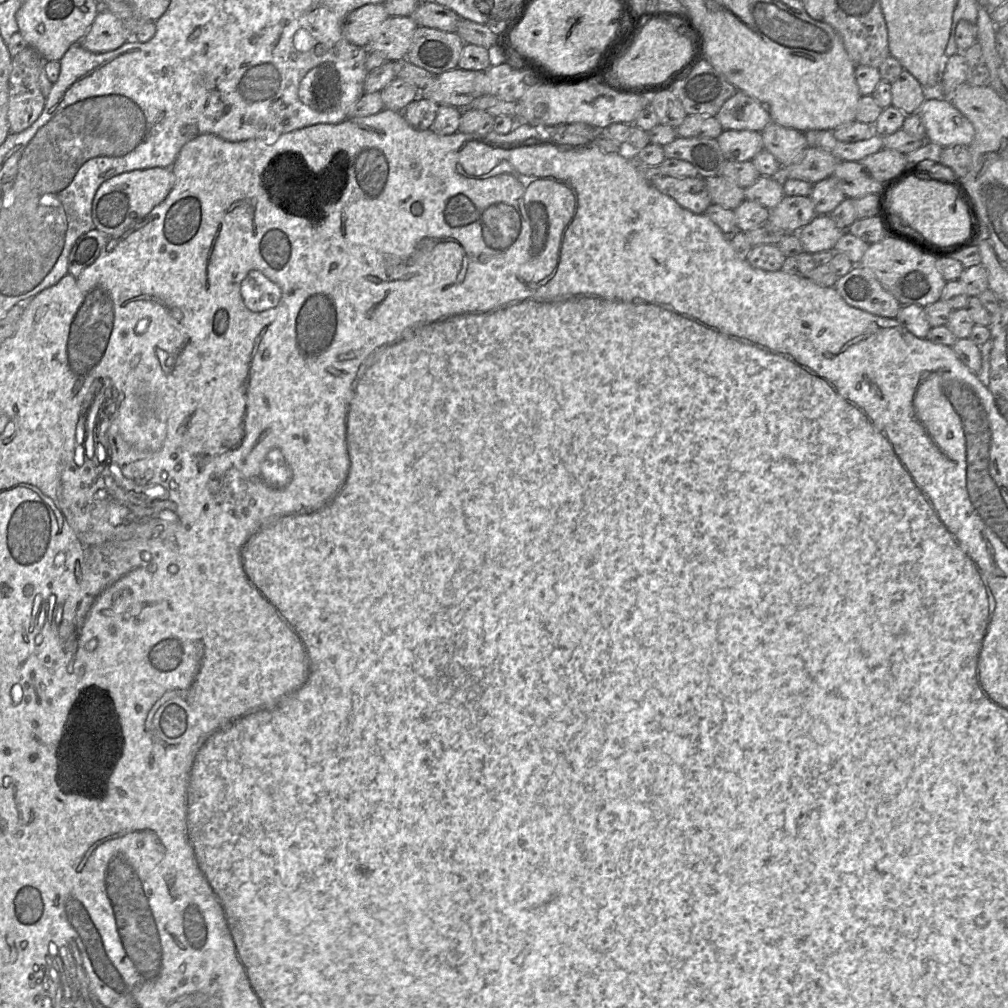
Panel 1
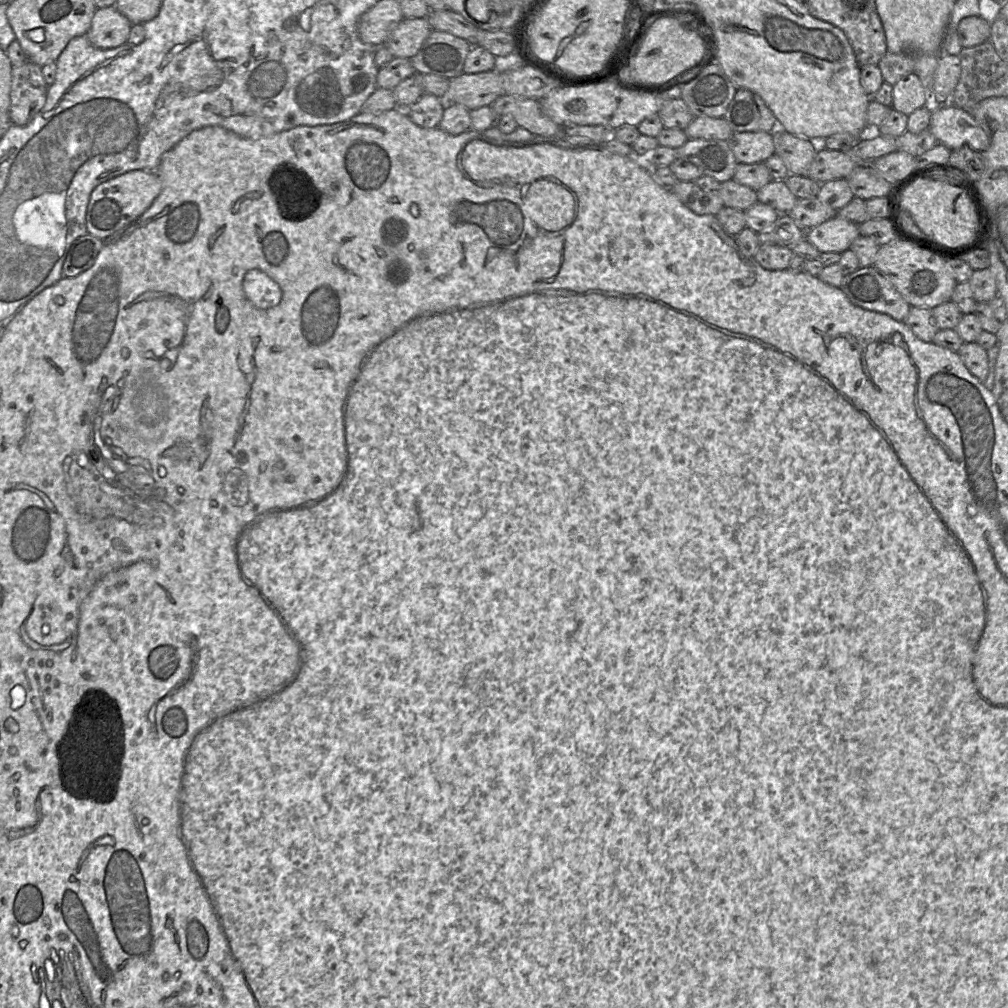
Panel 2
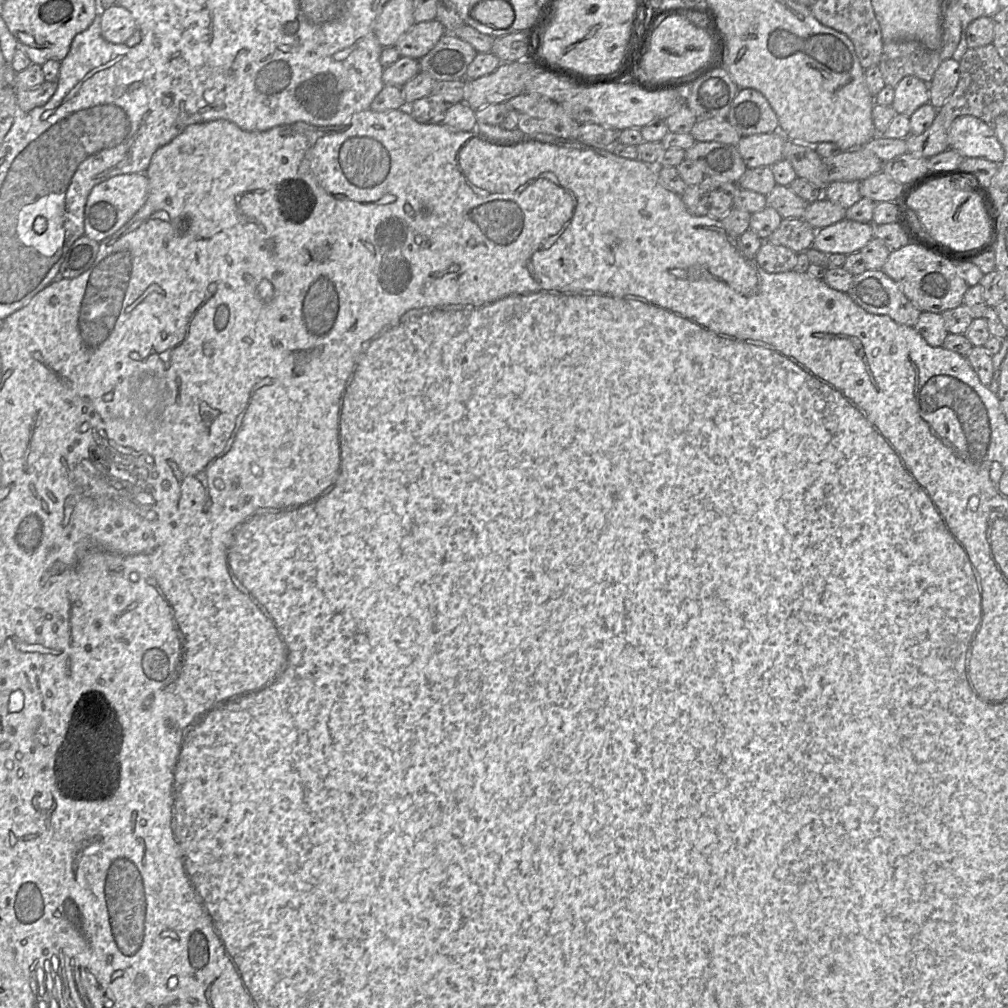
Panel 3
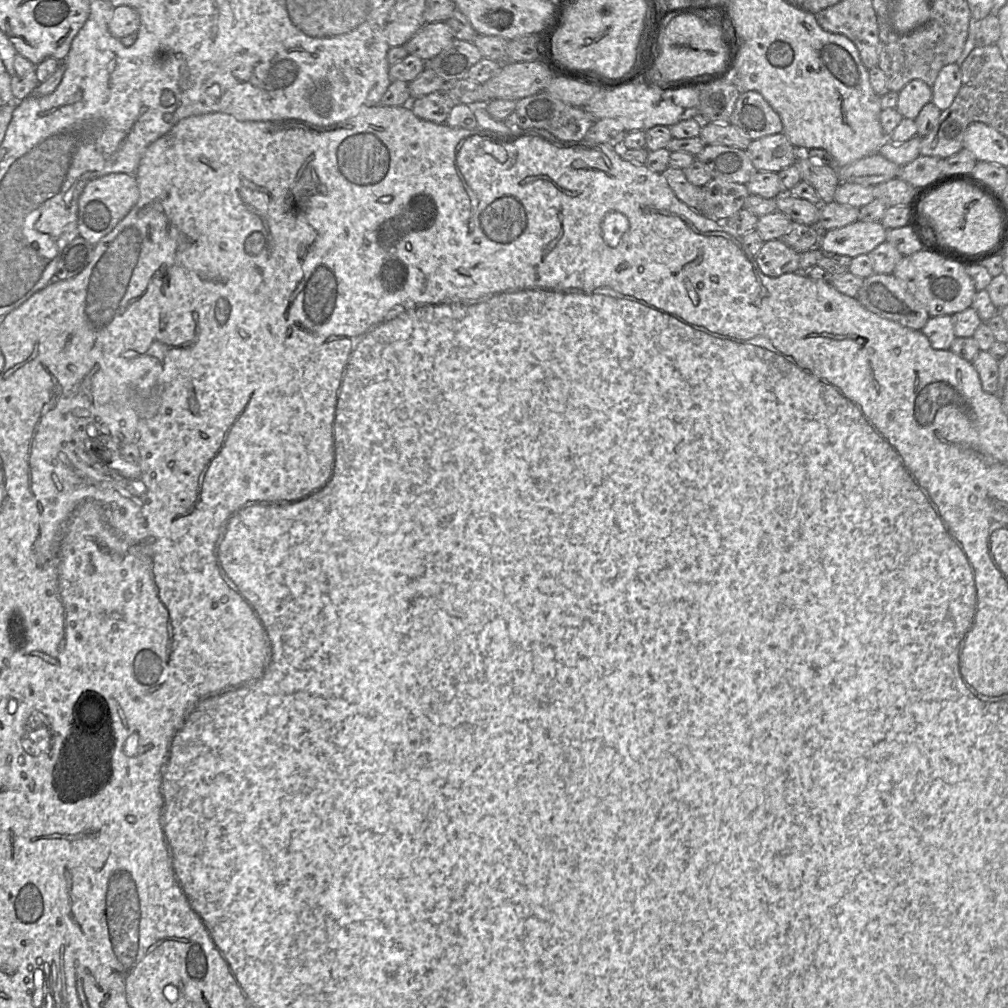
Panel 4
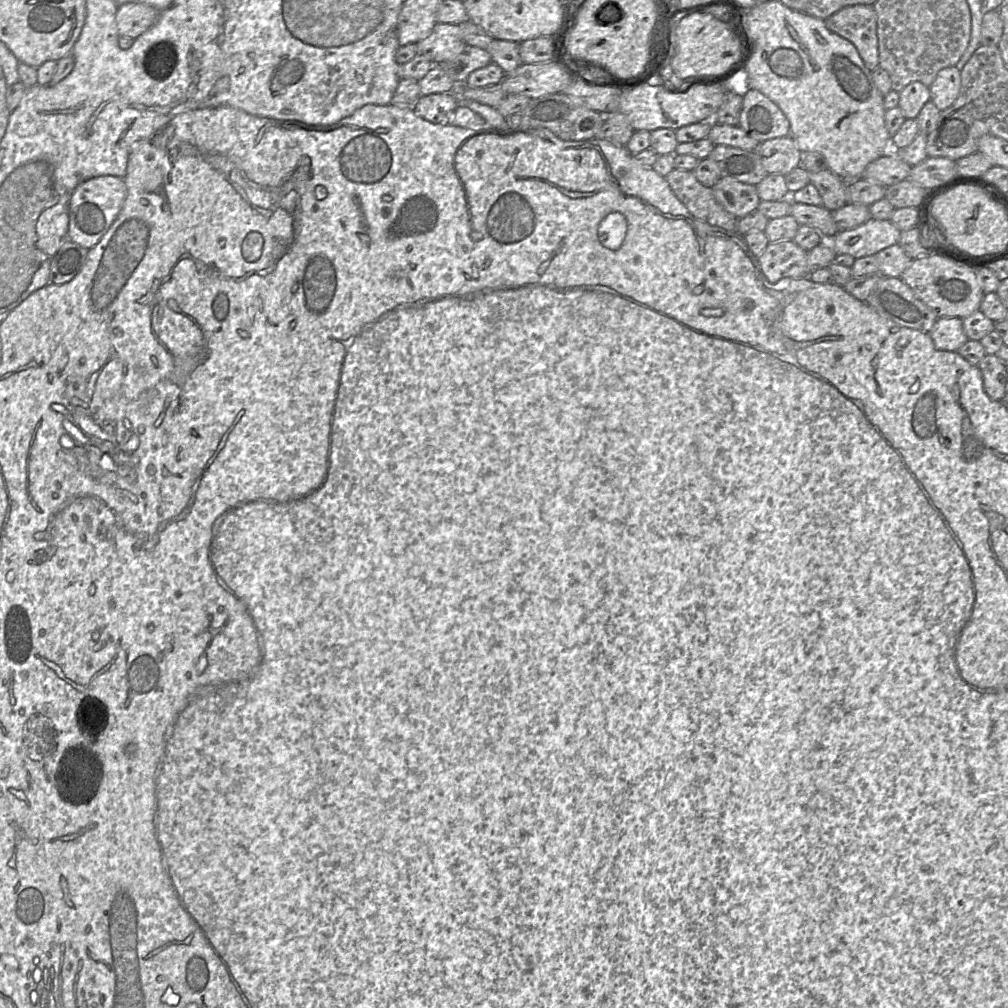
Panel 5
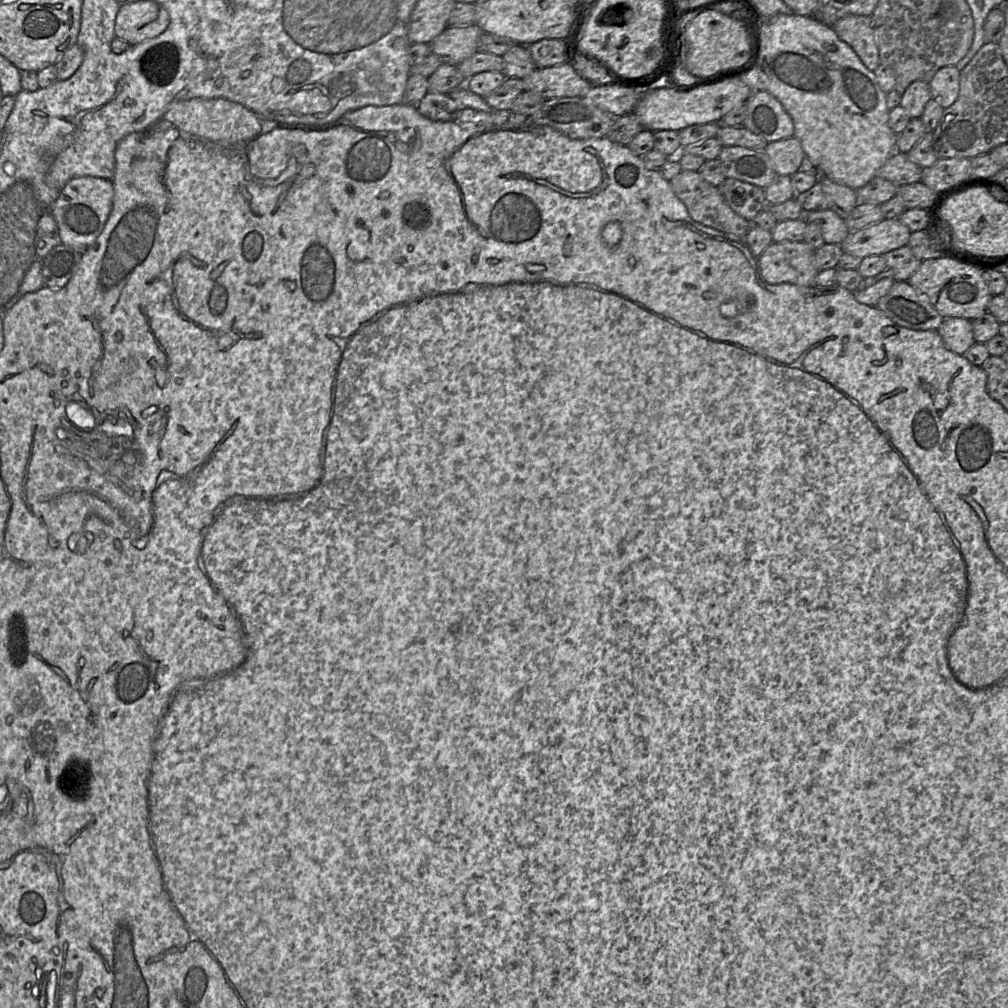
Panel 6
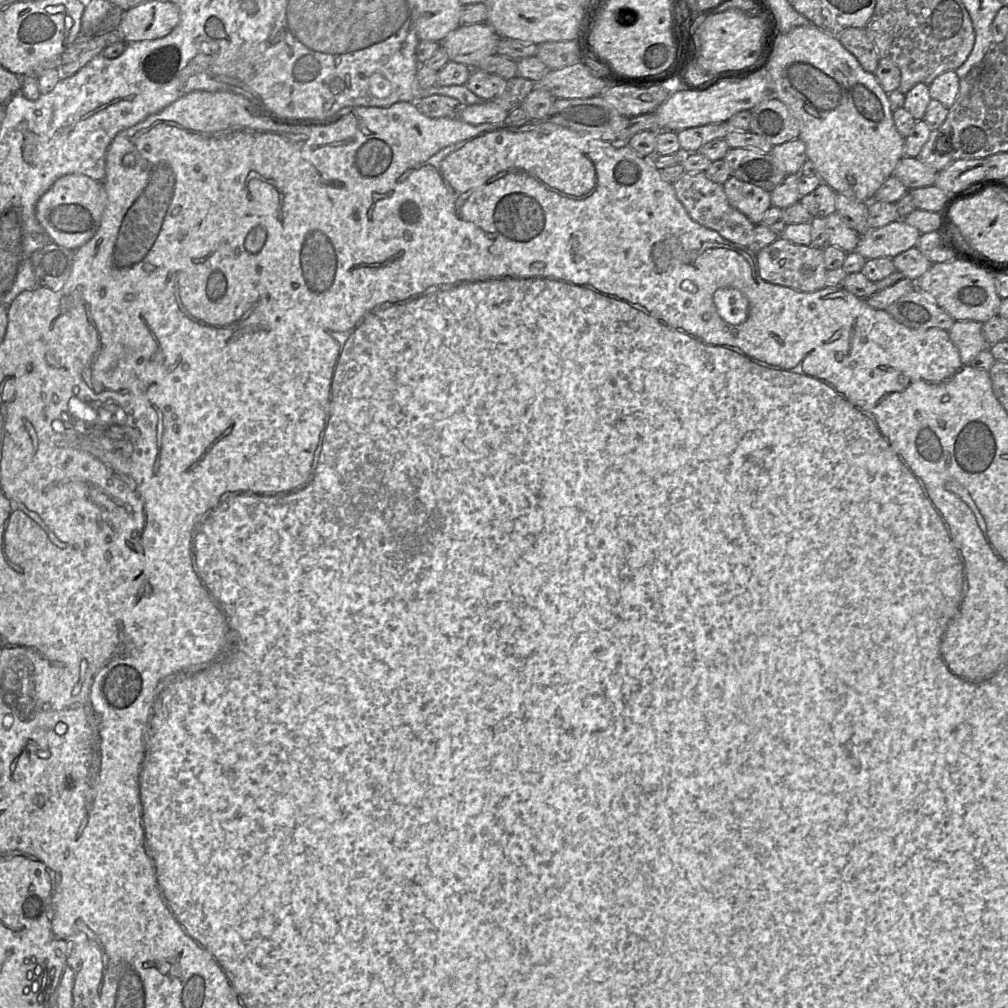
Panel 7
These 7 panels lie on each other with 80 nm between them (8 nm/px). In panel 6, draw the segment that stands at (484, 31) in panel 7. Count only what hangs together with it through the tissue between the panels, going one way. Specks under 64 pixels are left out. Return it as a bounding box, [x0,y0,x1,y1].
[430,24,482,66]

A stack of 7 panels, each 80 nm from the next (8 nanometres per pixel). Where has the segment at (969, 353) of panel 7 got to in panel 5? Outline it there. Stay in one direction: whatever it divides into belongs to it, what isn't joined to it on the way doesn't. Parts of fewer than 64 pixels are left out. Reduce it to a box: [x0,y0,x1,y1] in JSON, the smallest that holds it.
[928,317,968,352]

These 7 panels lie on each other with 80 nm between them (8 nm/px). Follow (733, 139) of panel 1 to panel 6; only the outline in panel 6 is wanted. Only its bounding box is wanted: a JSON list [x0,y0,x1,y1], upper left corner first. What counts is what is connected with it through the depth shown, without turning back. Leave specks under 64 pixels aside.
[764,137,805,175]

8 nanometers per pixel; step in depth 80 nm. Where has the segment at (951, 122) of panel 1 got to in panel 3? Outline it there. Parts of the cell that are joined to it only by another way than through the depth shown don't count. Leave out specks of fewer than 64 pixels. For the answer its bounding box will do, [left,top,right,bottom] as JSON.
[948,115,1005,163]

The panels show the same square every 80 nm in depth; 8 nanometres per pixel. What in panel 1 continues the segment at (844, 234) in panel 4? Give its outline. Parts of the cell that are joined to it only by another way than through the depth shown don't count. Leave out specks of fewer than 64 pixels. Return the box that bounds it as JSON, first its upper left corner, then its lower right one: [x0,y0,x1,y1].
[797,215,847,254]

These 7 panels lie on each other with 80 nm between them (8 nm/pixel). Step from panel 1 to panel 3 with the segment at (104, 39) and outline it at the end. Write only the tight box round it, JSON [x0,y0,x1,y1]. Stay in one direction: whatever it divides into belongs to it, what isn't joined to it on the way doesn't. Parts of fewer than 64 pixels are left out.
[100,5,137,44]

